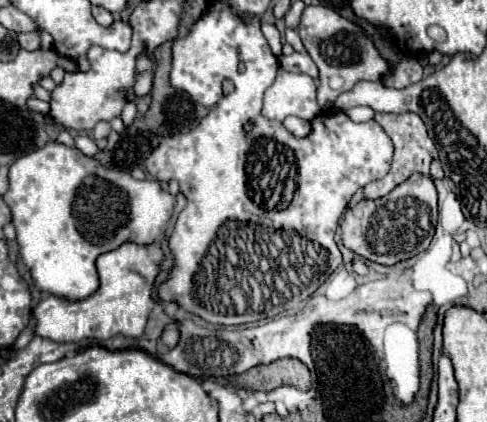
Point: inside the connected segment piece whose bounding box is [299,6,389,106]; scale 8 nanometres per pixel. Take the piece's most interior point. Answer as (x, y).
(343, 53)

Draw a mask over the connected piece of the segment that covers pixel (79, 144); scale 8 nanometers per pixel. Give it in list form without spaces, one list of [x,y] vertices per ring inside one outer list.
[[[83,134],[83,136],[75,136],[75,148],[77,148],[81,154],[89,156],[89,158],[93,158],[93,156],[99,152],[95,140],[89,138],[87,134]]]

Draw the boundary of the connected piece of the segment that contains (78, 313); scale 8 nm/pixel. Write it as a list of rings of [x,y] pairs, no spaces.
[[[123,244],[121,248],[97,258],[97,270],[101,286],[95,294],[81,302],[67,302],[57,296],[41,298],[31,314],[35,316],[35,336],[49,338],[53,342],[79,342],[79,340],[107,340],[115,334],[137,338],[143,334],[147,316],[155,306],[151,292],[159,272],[161,248]]]

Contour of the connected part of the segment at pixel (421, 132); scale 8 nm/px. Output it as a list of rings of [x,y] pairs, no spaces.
[[[413,112],[375,114],[375,120],[391,136],[391,140],[395,142],[395,156],[393,156],[393,164],[391,164],[389,174],[385,178],[381,178],[381,180],[375,180],[375,182],[367,184],[363,188],[363,198],[365,200],[377,200],[381,196],[387,196],[393,188],[397,188],[401,182],[405,182],[413,172],[429,174],[429,166],[437,158],[437,148],[435,148],[433,140],[427,136],[427,128],[425,128],[423,120],[417,114],[413,114]]]

